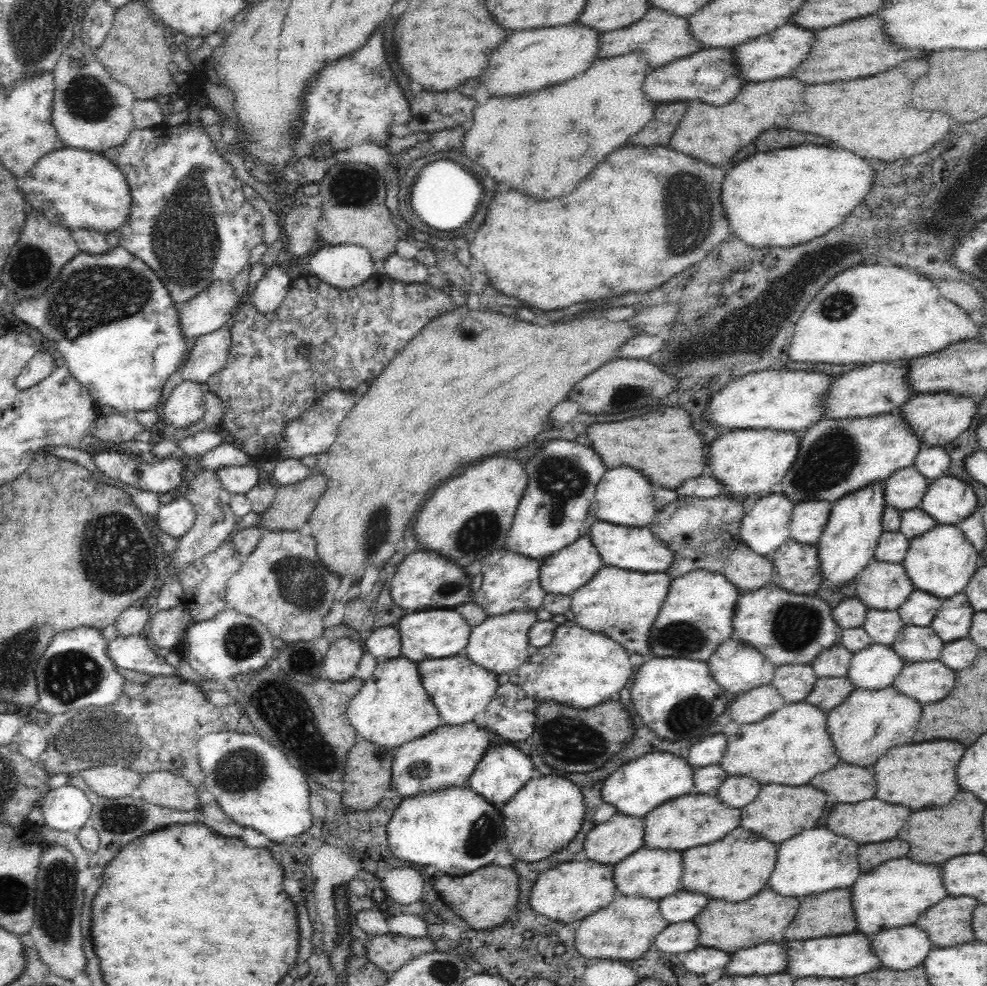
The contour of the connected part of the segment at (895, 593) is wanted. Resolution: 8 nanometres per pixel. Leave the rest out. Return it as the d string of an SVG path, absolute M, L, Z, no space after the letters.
M876 561L859 572L850 592L869 609L897 610L915 590L902 563Z

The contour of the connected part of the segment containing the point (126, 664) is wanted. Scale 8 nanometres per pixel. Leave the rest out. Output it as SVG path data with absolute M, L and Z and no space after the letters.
M140 633L108 641L106 653L118 668L137 670L154 677L179 676L177 667L172 668L164 657L154 653L150 640Z

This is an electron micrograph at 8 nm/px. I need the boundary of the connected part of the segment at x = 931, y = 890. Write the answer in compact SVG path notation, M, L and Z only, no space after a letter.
M908 858L888 860L874 872L862 874L852 886L852 909L856 915L857 930L871 936L892 928L914 925L918 916L922 916L930 906L938 904L946 896L948 894L942 886L942 872L936 864L914 864Z

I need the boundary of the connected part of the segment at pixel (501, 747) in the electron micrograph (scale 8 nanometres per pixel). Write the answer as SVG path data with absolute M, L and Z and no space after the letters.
M492 742L473 770L468 786L500 808L533 777L532 772L534 772L532 759L526 756L520 747L514 743L495 744Z

